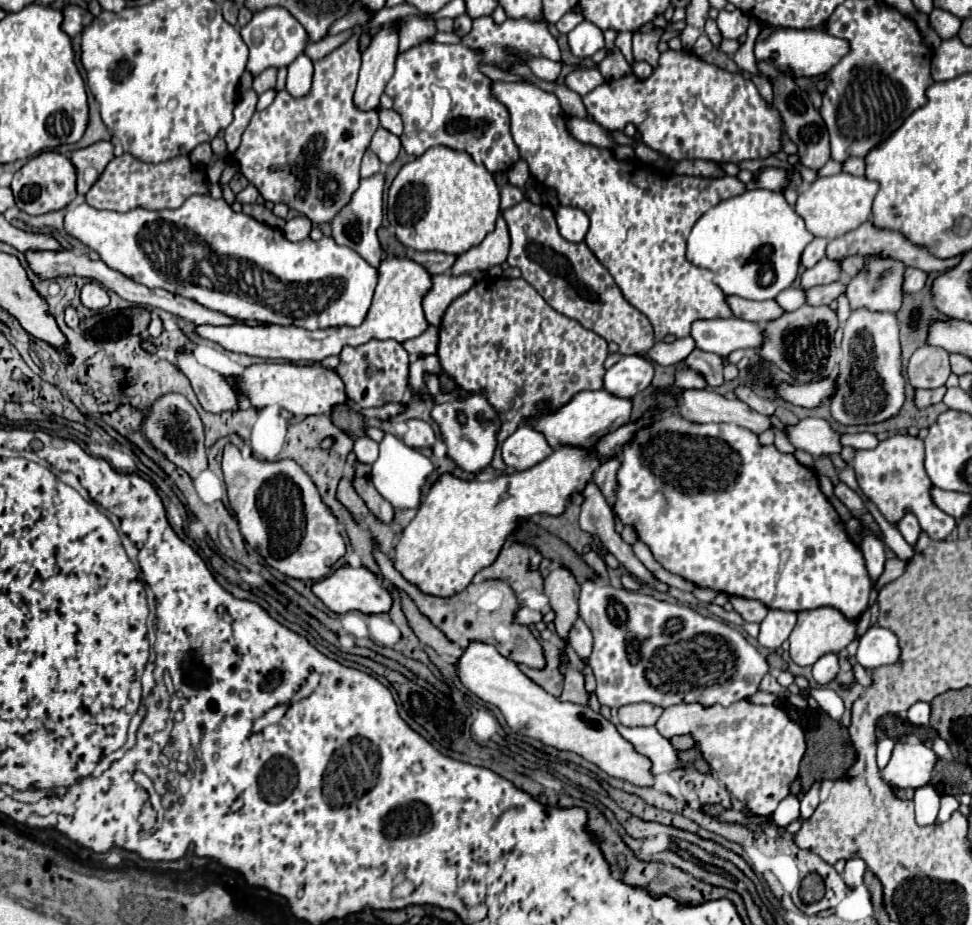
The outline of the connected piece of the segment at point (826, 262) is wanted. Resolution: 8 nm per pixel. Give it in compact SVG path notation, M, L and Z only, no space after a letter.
M824 257L820 263L816 263L816 267L806 269L802 275L802 289L814 287L814 285L828 285L834 283L842 277L842 267L838 261Z

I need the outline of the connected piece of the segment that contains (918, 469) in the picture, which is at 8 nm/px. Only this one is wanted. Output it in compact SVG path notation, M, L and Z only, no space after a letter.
M892 435L872 451L856 451L852 467L856 471L856 479L862 493L878 507L878 511L886 517L886 521L896 523L902 519L906 511L912 511L918 517L920 527L932 539L946 539L956 527L954 517L940 511L930 499L932 481L924 471L922 439L910 437L910 435Z

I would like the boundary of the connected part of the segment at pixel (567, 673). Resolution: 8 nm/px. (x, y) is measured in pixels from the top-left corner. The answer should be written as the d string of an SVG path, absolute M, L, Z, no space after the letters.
M562 665L560 667L564 673L564 691L560 695L562 701L570 701L570 703L580 703L586 705L588 703L588 695L584 689L584 677L576 671L570 669L570 665Z

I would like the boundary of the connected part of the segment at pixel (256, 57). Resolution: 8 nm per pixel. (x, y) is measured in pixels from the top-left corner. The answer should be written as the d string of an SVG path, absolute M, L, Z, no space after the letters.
M266 7L266 9L256 11L252 21L240 29L240 35L250 49L246 71L252 77L258 77L268 67L288 67L310 43L306 29L284 7Z

